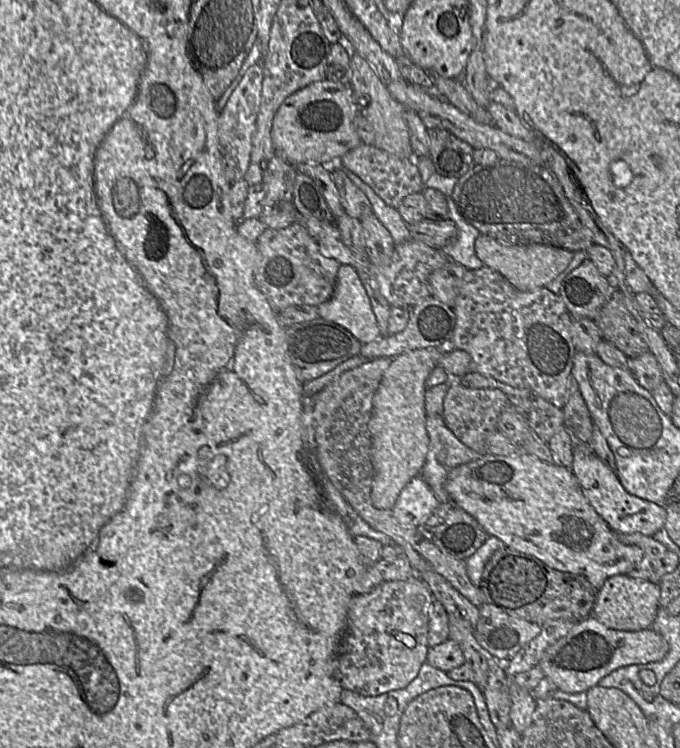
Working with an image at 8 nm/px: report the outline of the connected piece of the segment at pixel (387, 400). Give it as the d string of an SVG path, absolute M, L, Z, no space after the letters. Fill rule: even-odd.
M426 348L405 352L392 359L373 397L368 423L374 470L371 500L376 508L393 509L402 489L421 474L429 451L426 430L426 381L444 352L451 349Z

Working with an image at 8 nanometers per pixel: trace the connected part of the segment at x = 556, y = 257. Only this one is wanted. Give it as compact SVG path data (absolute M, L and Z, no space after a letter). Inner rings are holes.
M482 234L476 239L474 247L477 257L485 267L499 272L522 292L545 287L567 268L574 257L574 252L563 248L544 244L504 245Z

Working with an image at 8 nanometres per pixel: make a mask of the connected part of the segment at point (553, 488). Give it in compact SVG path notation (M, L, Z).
M524 451L512 456L484 454L475 461L457 466L449 472L445 488L450 495L451 500L454 501L458 507L473 516L489 536L497 537L510 549L536 557L544 564L555 570L583 575L597 590L603 585L605 580L611 576L628 575L630 568L634 563L638 562L643 555L643 551L639 546L624 544L619 540L617 534L609 528L607 523L590 505L582 492L577 478L569 468L556 463L545 463Z

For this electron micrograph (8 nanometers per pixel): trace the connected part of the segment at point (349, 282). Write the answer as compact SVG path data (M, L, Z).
M341 264L337 272L336 284L332 297L317 307L320 318L334 322L347 329L363 345L376 341L381 337L377 319L365 286L357 271L349 265Z

